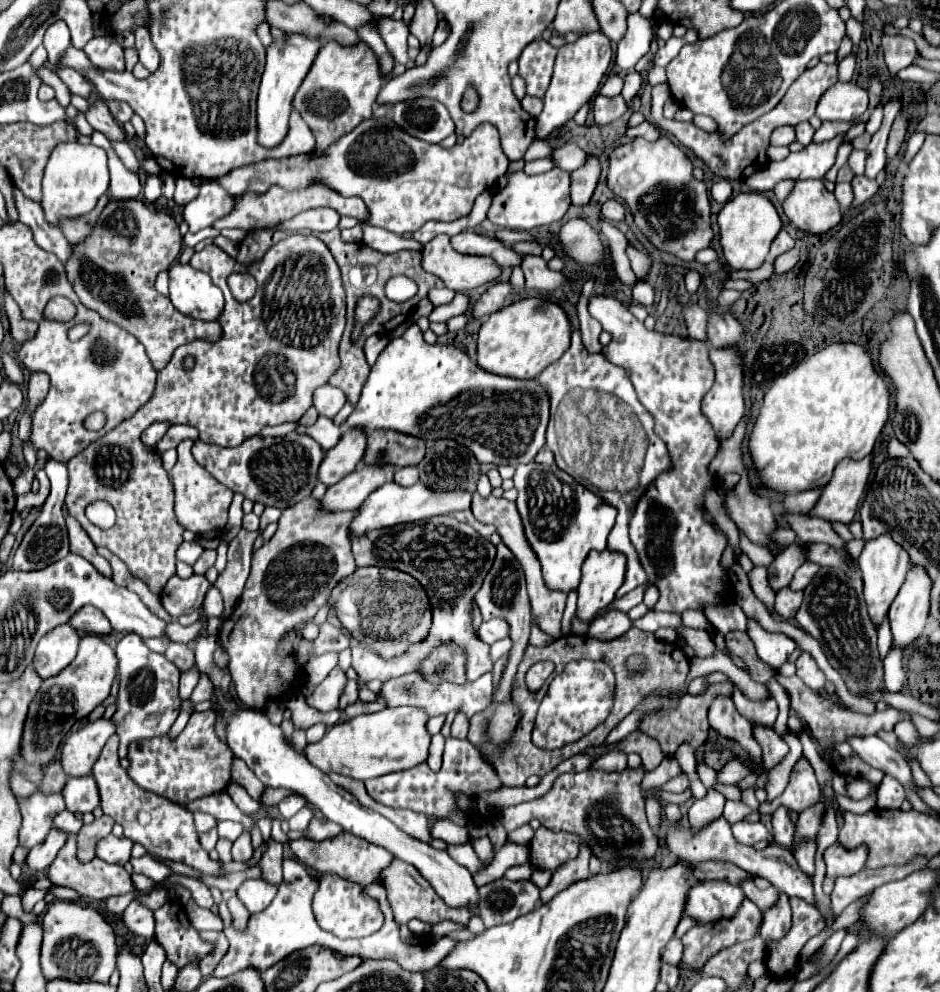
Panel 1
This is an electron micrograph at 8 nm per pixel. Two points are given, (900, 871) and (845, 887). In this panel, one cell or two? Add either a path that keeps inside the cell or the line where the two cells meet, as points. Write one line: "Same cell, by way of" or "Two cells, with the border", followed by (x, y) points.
Same cell, by way of (872, 880)

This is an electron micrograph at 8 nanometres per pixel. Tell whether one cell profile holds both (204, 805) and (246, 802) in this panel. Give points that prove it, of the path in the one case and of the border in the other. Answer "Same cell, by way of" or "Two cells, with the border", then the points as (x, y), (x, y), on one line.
Two cells, with the border (226, 790), (236, 803), (236, 806), (247, 815), (251, 815)

